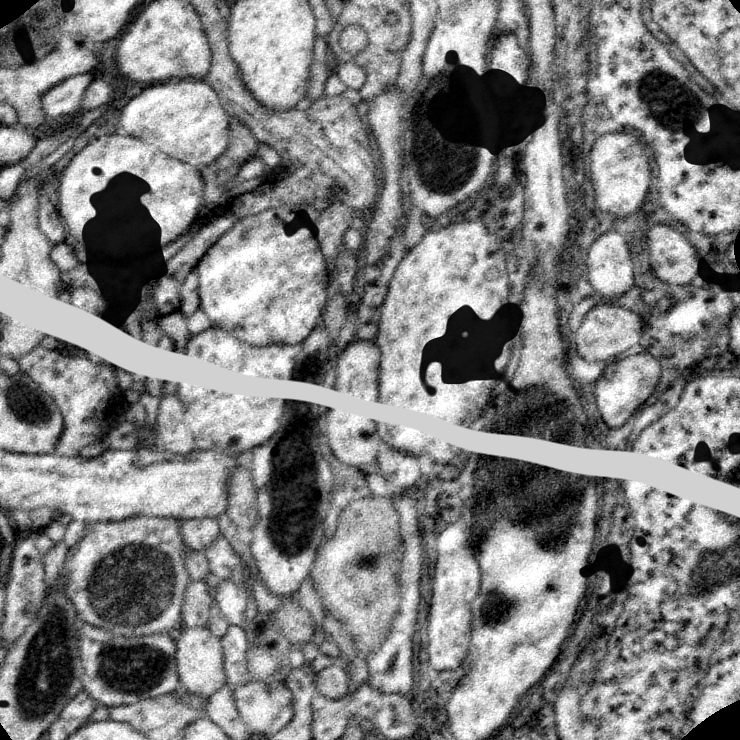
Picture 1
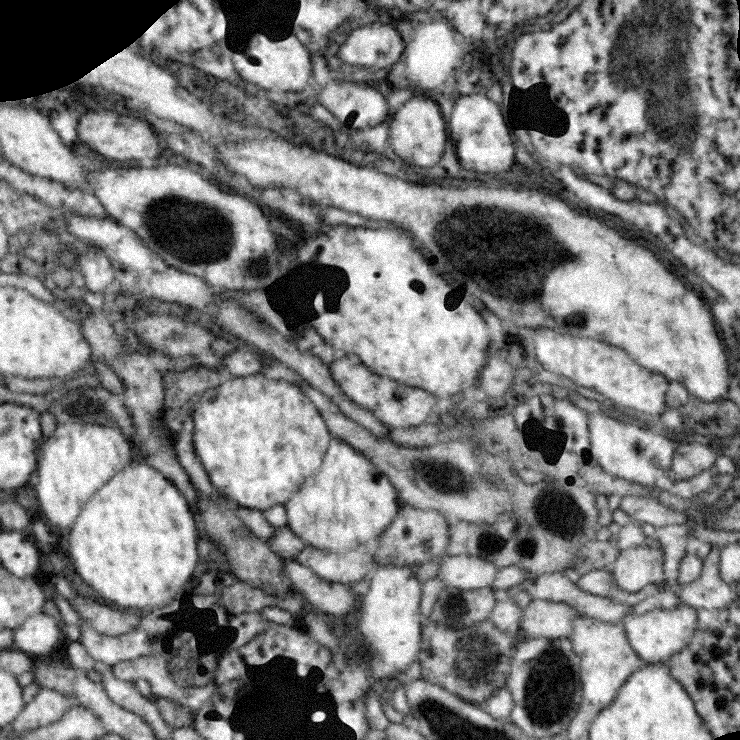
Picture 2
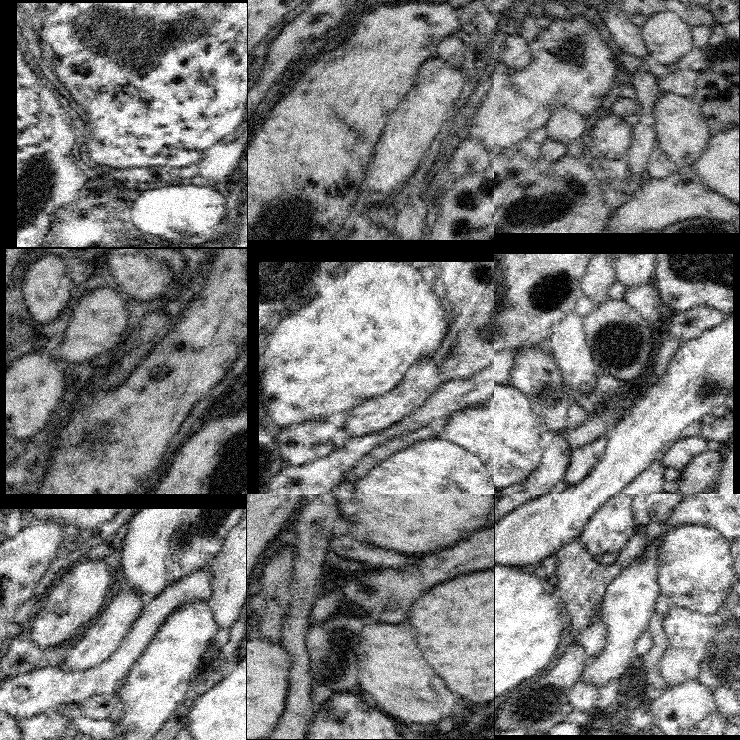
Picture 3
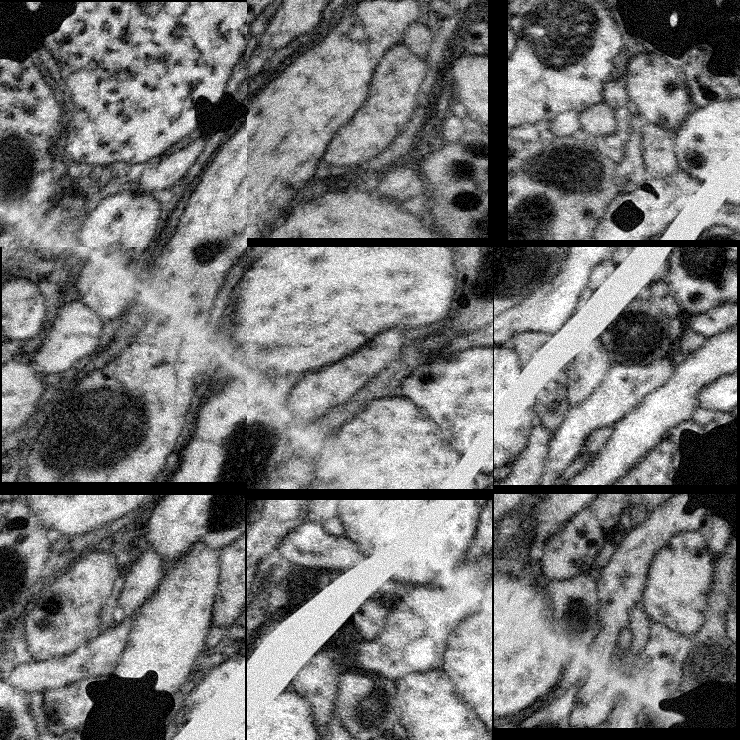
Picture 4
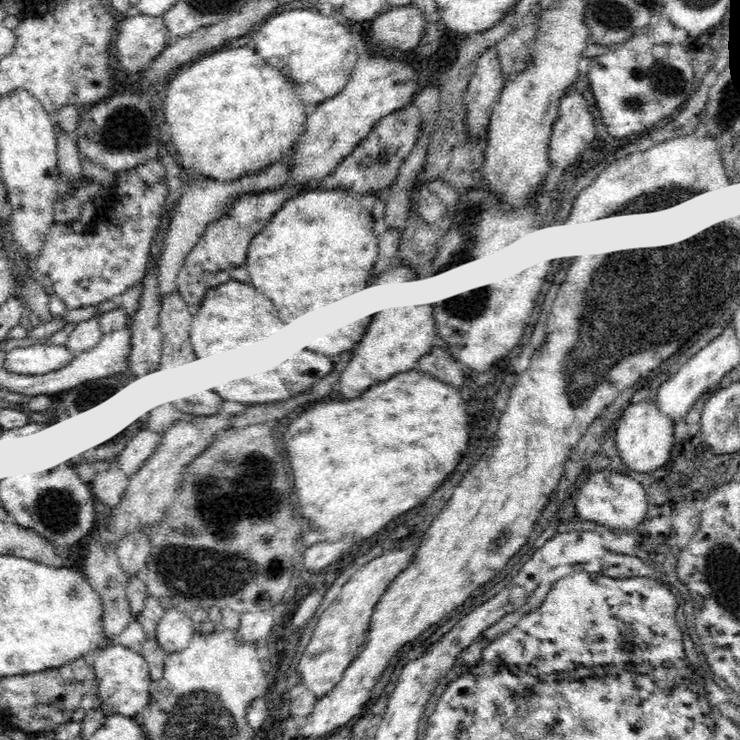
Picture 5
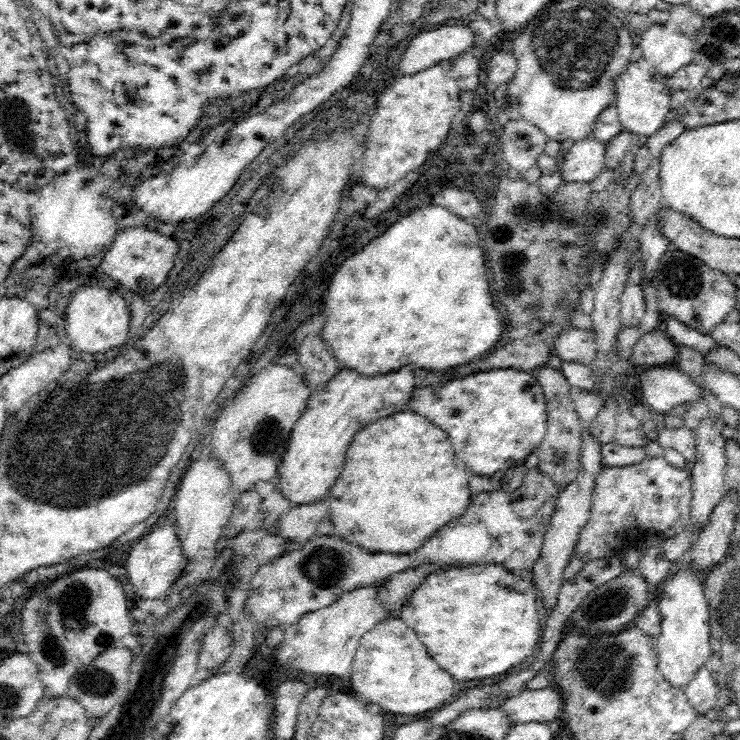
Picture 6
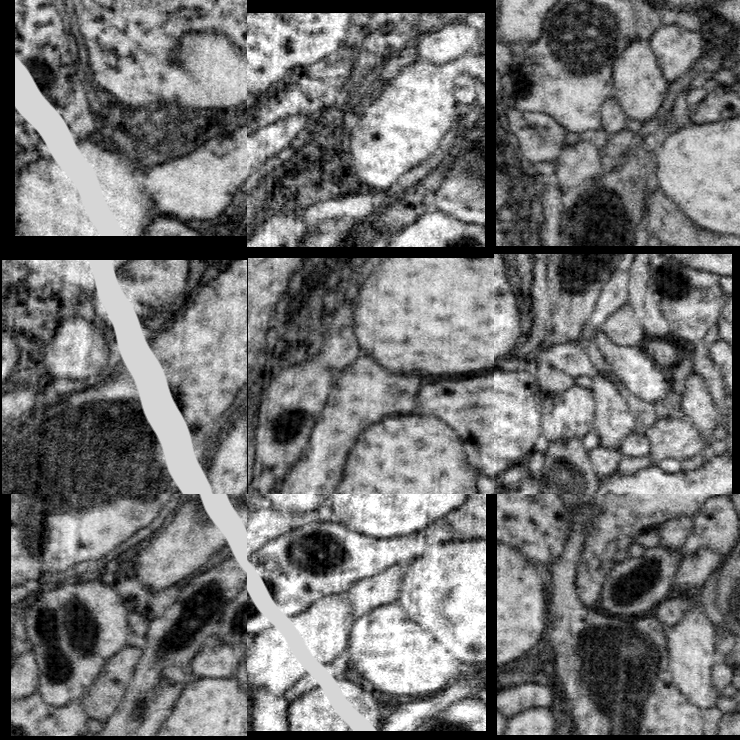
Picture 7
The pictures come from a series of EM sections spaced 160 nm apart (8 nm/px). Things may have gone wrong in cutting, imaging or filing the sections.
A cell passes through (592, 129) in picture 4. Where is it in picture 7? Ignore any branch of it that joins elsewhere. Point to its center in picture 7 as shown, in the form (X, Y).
(577, 164)

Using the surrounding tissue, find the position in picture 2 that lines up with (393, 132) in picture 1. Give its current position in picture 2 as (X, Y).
(165, 270)

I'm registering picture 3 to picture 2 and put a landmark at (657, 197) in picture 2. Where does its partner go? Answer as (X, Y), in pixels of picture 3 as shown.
(255, 43)

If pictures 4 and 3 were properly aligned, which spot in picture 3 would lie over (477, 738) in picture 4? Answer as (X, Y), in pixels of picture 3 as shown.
(440, 697)

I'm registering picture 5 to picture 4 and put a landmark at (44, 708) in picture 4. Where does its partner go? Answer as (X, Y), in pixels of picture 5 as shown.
(654, 0)

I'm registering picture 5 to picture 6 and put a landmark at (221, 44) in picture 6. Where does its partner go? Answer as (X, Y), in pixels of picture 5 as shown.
(537, 678)

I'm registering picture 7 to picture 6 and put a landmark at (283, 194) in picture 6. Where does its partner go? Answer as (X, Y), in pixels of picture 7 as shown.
(282, 202)

